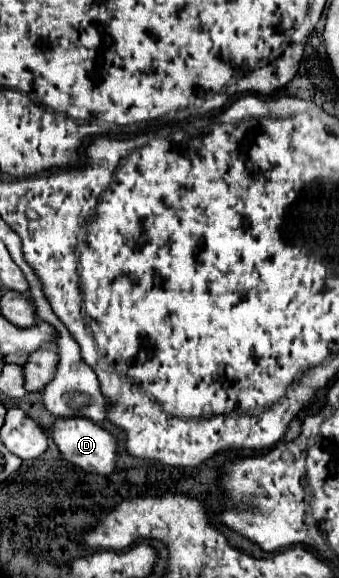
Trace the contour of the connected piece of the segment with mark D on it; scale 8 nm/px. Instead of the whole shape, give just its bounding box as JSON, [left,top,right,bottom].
[50,418,116,474]

